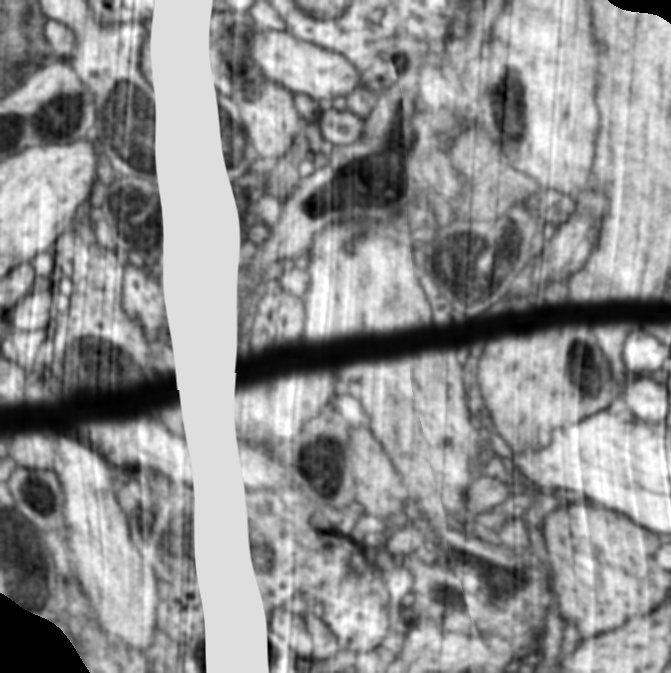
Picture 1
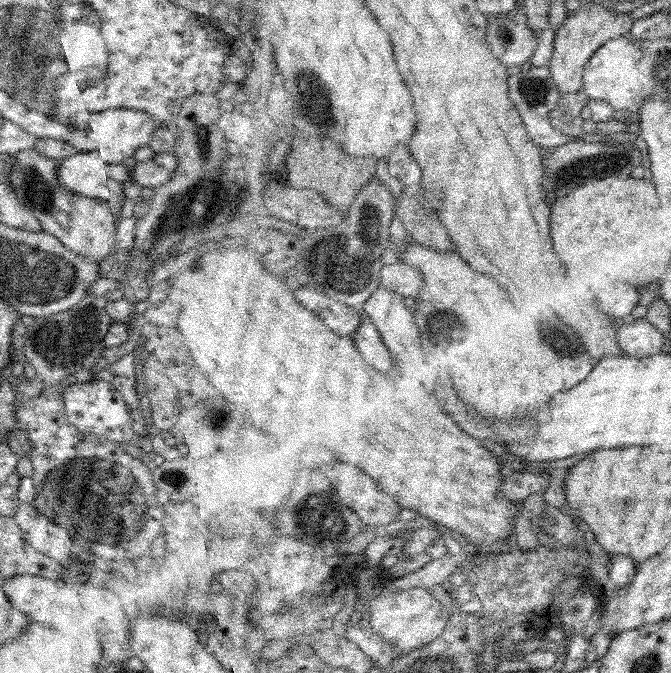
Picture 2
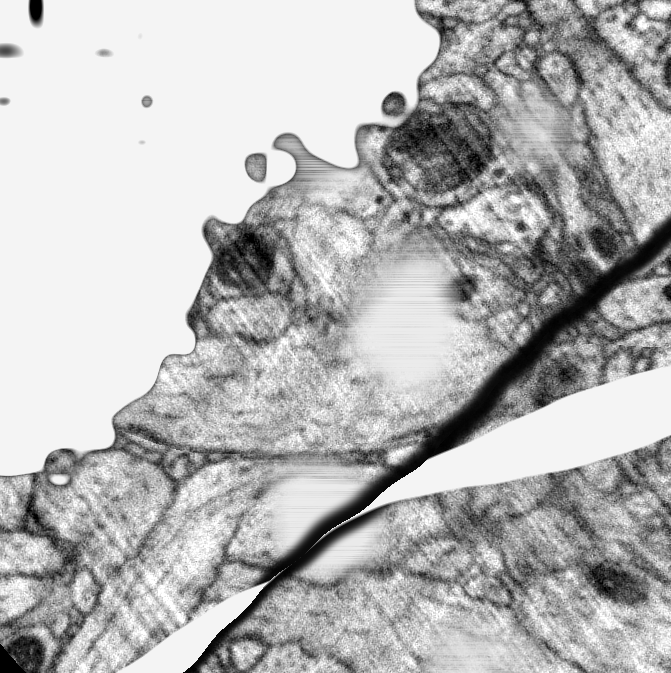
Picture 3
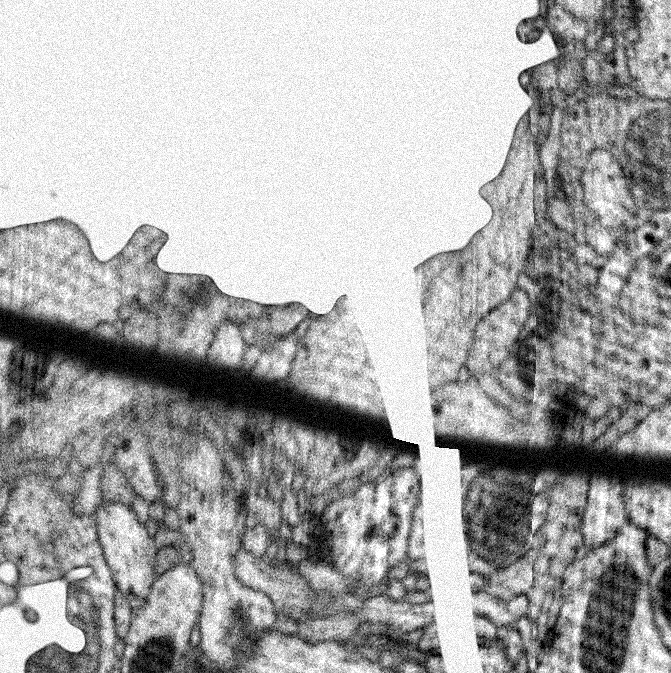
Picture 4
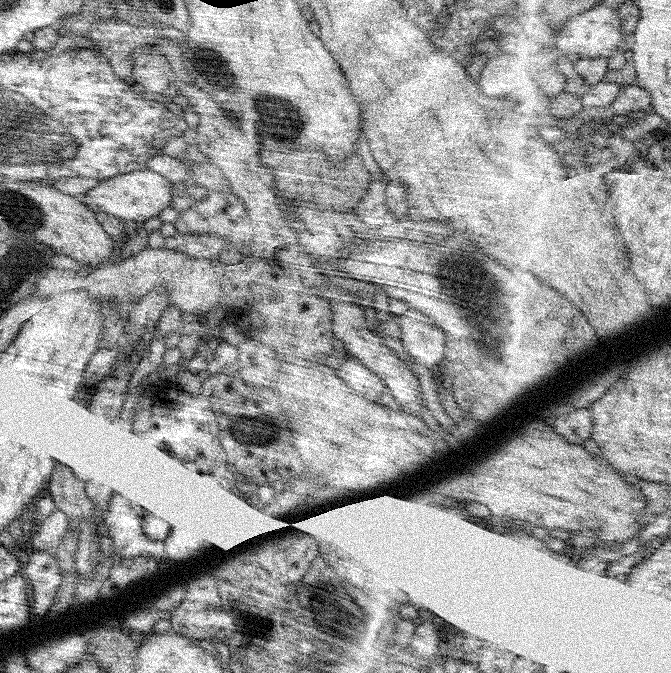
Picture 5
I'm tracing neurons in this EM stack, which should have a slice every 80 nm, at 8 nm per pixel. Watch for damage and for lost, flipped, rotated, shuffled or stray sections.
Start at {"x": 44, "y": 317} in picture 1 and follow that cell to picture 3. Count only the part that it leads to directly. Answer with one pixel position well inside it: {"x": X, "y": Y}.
{"x": 543, "y": 109}

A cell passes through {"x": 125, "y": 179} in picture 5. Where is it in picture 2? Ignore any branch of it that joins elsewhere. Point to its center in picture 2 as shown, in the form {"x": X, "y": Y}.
{"x": 108, "y": 138}

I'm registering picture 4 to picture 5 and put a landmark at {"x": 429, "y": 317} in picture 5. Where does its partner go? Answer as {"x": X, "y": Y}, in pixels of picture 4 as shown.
{"x": 211, "y": 350}

